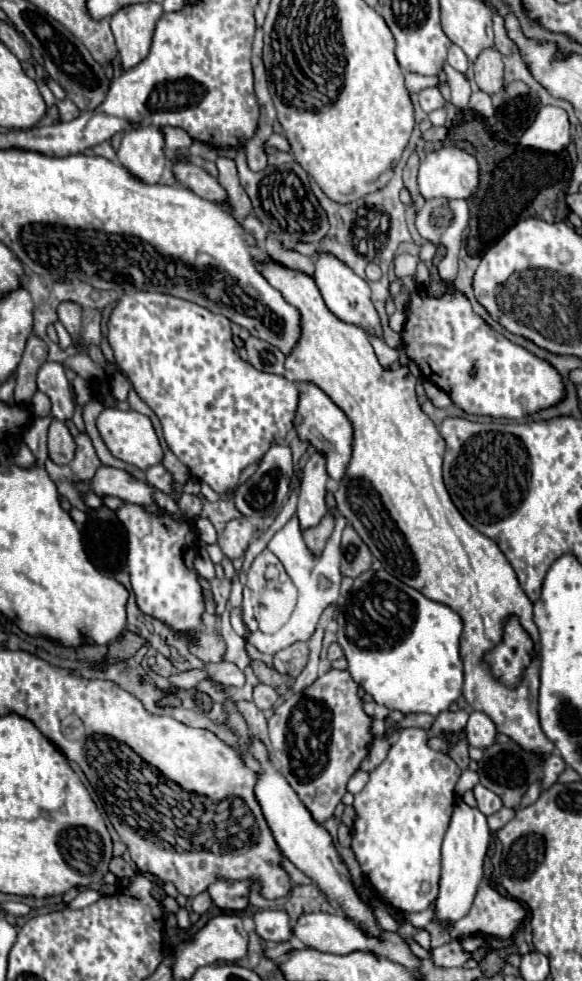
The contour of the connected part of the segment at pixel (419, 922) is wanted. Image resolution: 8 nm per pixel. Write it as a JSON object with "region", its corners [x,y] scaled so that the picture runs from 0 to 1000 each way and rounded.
{"region":[[[747,919],[730,928],[730,930],[716,930],[716,932],[706,932],[703,938],[713,942],[713,946],[727,946],[730,942],[737,942],[747,934]]]}

